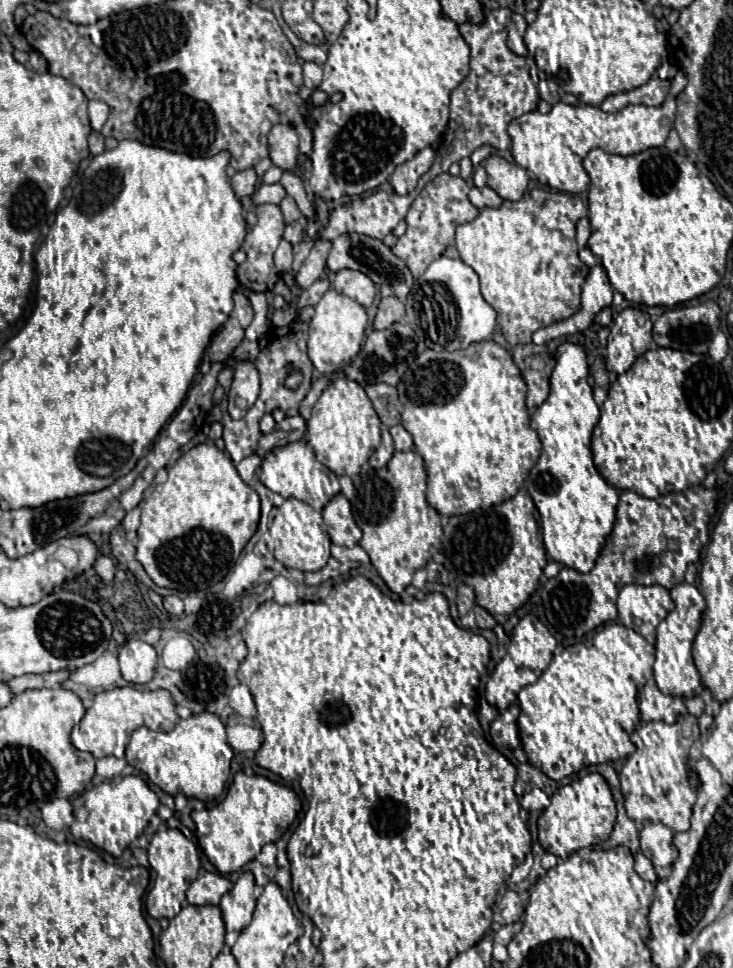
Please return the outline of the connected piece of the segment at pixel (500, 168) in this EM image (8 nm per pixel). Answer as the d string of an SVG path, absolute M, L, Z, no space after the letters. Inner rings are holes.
M488 156L484 160L488 172L488 186L494 188L504 200L520 200L528 188L528 174L514 162L508 162L502 156Z

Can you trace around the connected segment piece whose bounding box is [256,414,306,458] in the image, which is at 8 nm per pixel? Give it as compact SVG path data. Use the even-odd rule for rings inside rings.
M300 414L286 416L282 422L276 422L274 432L260 436L258 446L256 446L256 454L260 458L264 458L274 448L282 448L282 446L286 446L290 442L302 440L304 432L306 432L306 420Z

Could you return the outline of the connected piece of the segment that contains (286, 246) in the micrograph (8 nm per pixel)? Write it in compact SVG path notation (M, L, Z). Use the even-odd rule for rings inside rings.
M286 240L280 242L280 246L274 254L274 262L276 262L278 272L282 272L282 274L290 272L290 268L292 268L292 246L290 246L290 242L286 242Z

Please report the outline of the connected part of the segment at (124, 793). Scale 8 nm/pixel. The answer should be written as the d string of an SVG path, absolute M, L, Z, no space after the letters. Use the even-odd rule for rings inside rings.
M128 775L87 789L84 794L73 799L73 806L76 821L70 826L70 830L75 838L92 842L96 848L106 850L108 854L118 858L130 846L130 842L134 842L142 834L150 818L156 814L160 802L140 776Z

